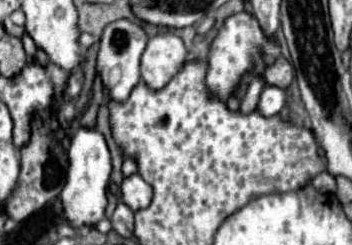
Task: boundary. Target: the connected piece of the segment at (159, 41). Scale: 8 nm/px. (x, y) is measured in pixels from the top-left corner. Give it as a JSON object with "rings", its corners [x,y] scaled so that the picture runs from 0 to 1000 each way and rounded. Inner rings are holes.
{"rings":[[[489,131],[449,139],[420,163],[403,220],[403,335],[426,367],[460,367],[523,269],[528,188]]]}

